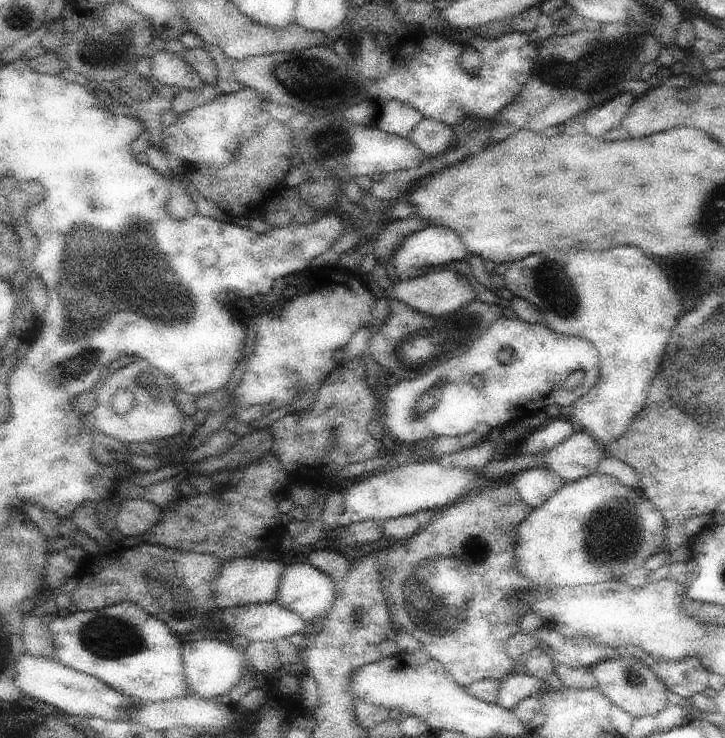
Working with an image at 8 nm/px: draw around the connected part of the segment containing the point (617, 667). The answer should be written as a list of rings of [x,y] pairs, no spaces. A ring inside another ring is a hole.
[[[630,657],[605,660],[594,665],[591,671],[611,703],[631,714],[634,720],[645,716],[657,717],[670,703],[668,701],[669,690],[666,685],[642,661]]]

